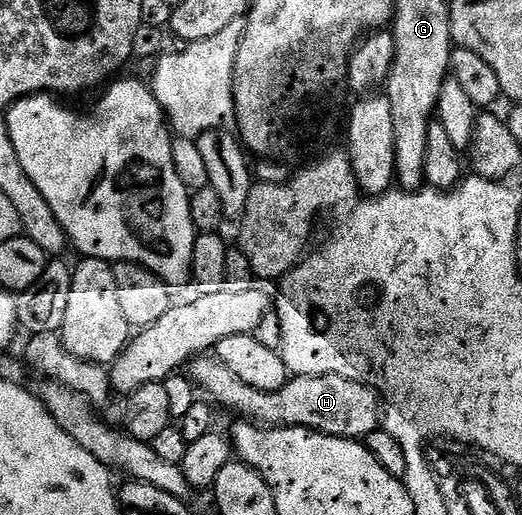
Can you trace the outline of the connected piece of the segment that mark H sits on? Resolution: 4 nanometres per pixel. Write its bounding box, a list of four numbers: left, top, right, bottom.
[188,354,384,441]

